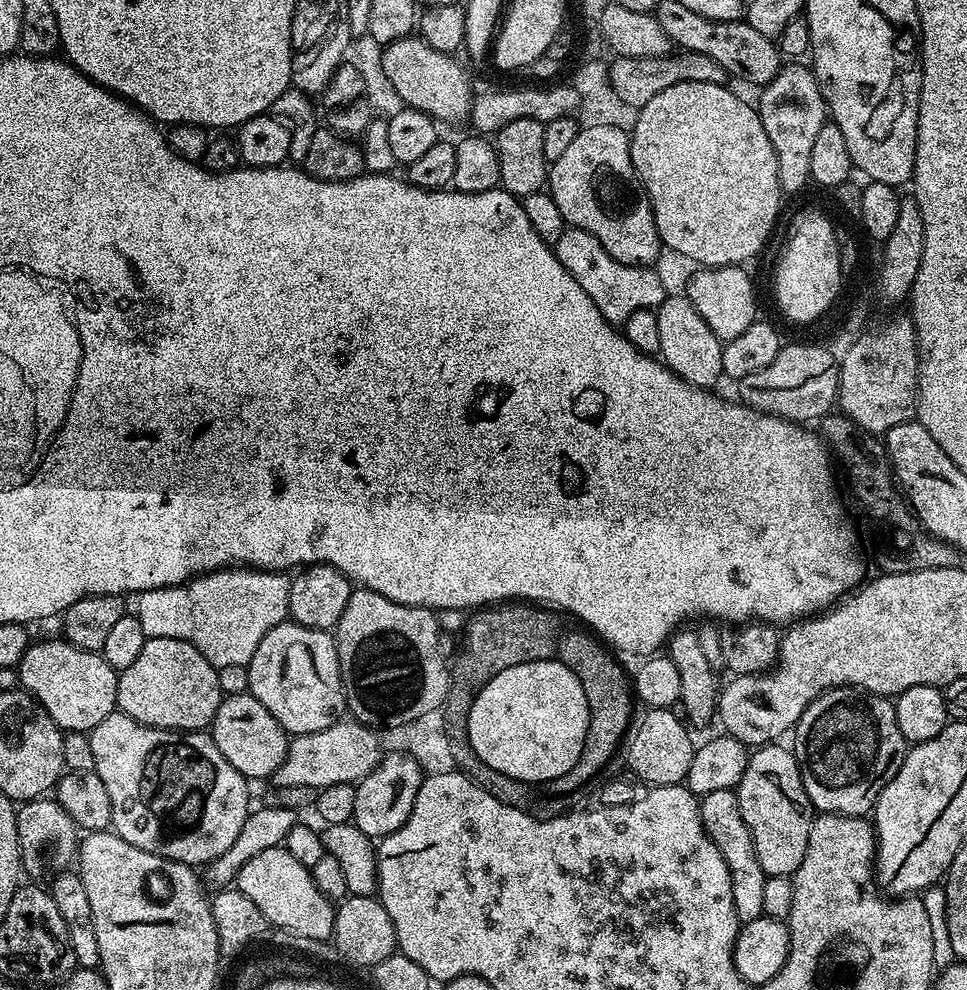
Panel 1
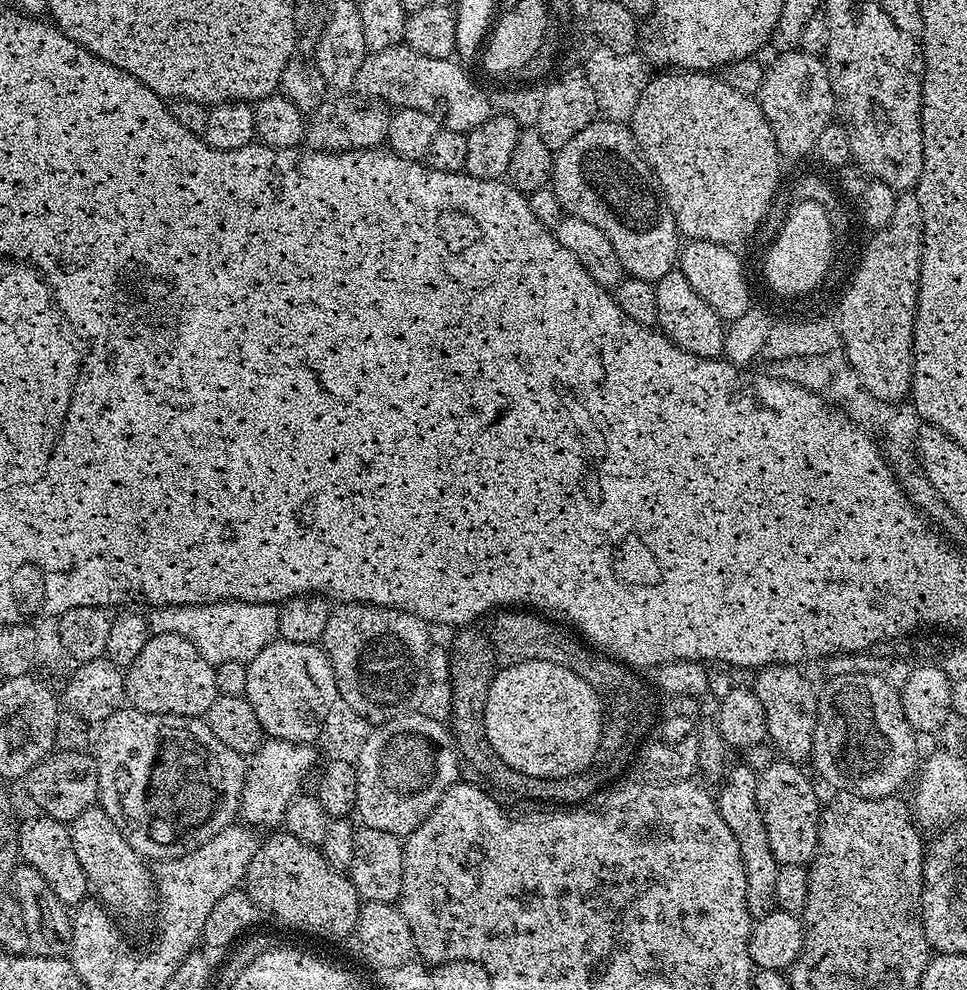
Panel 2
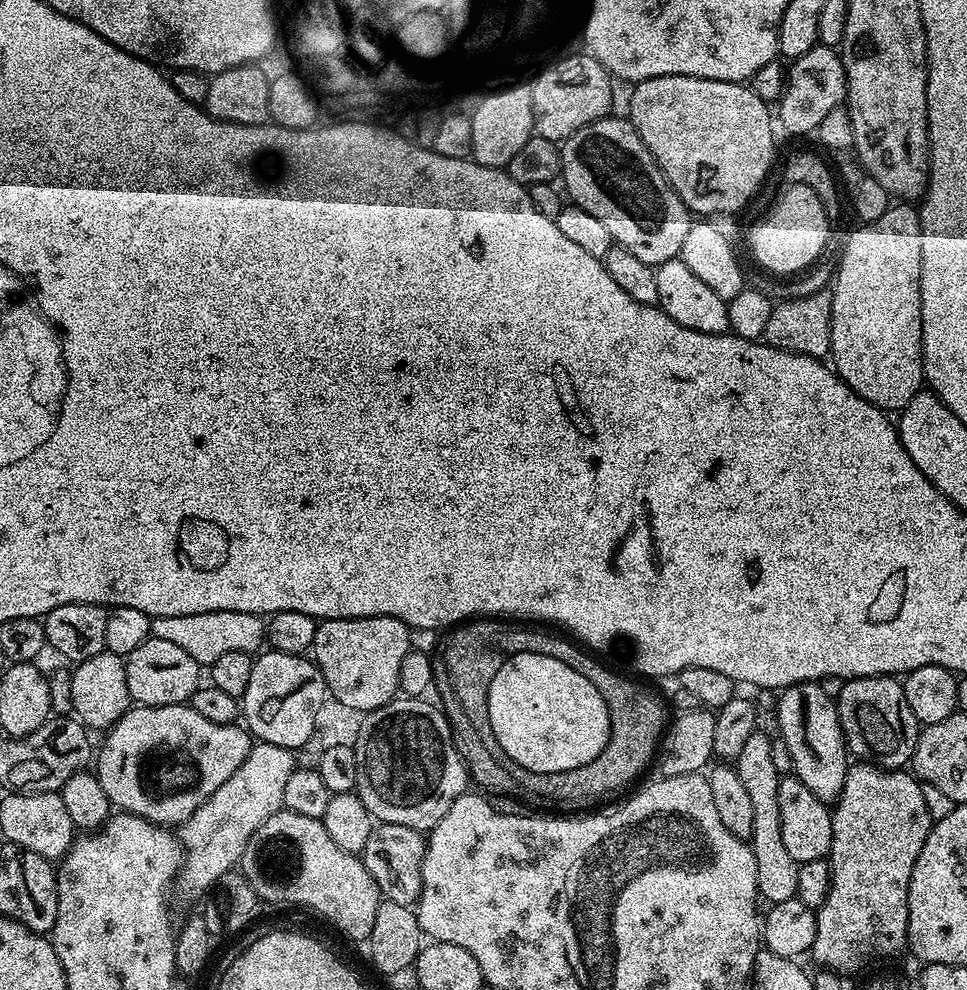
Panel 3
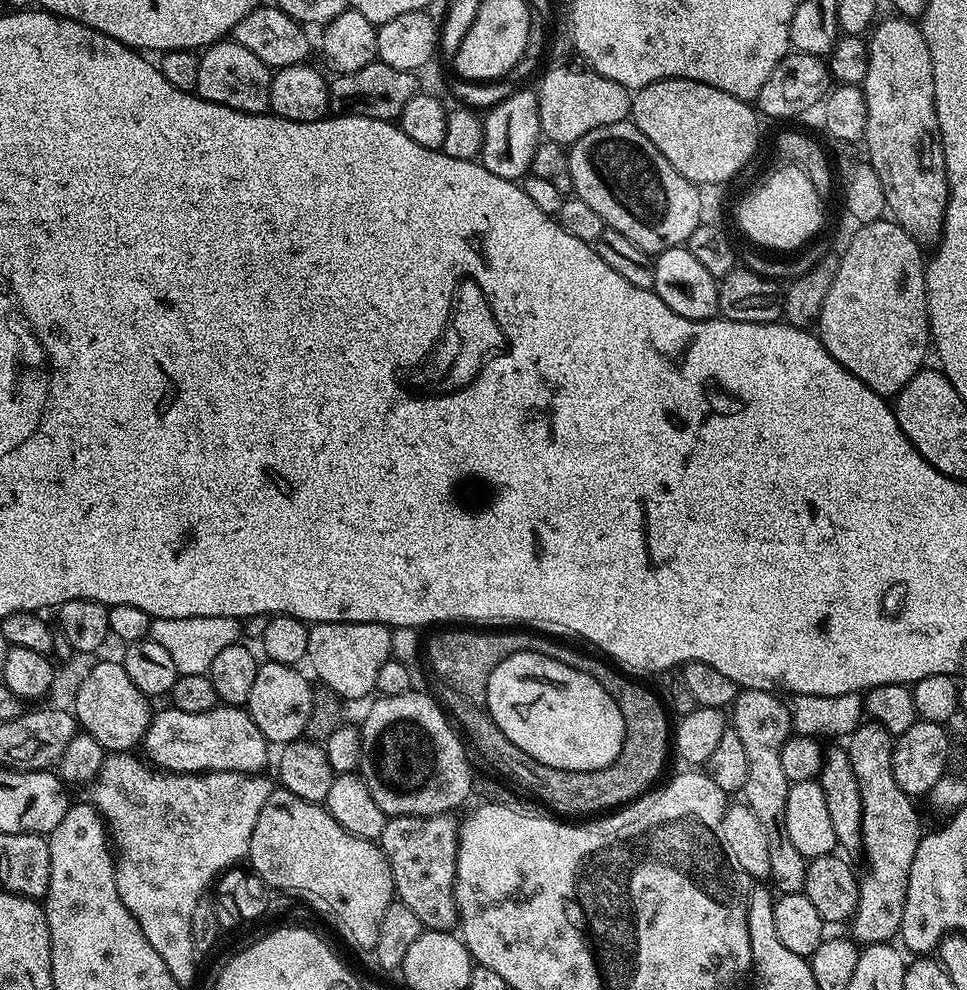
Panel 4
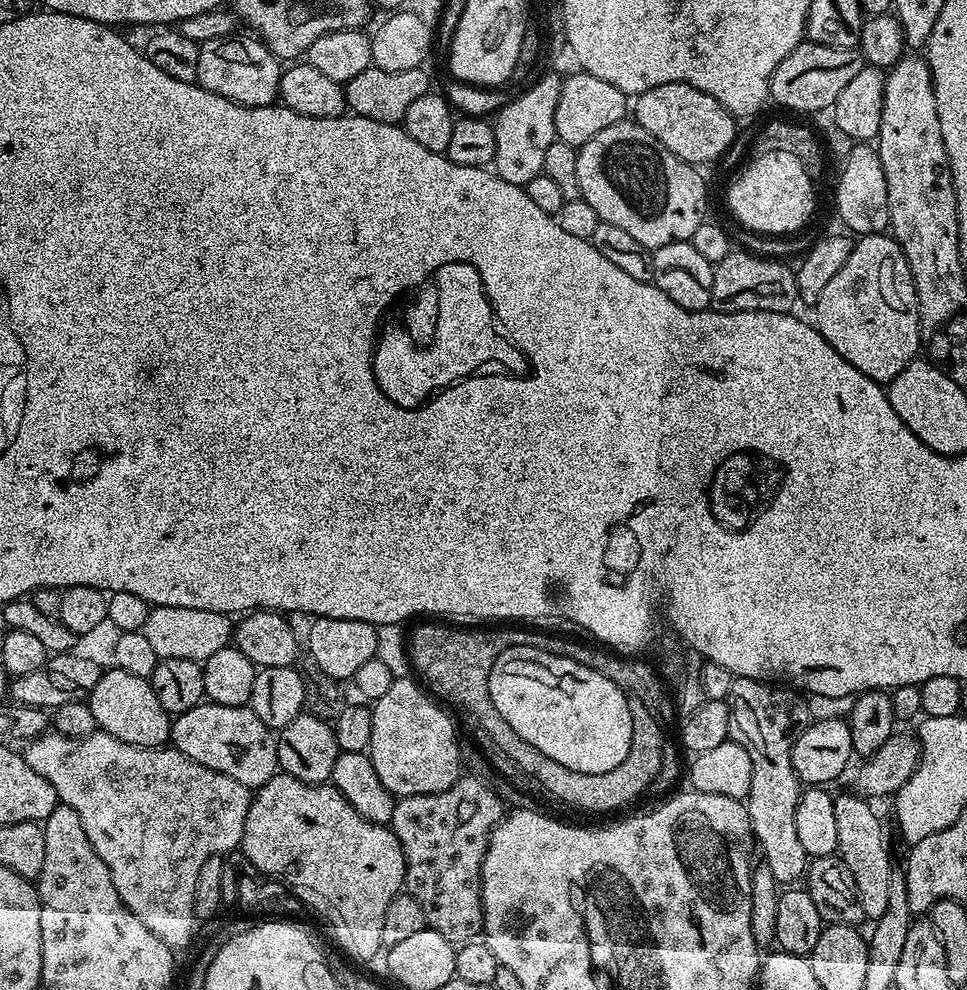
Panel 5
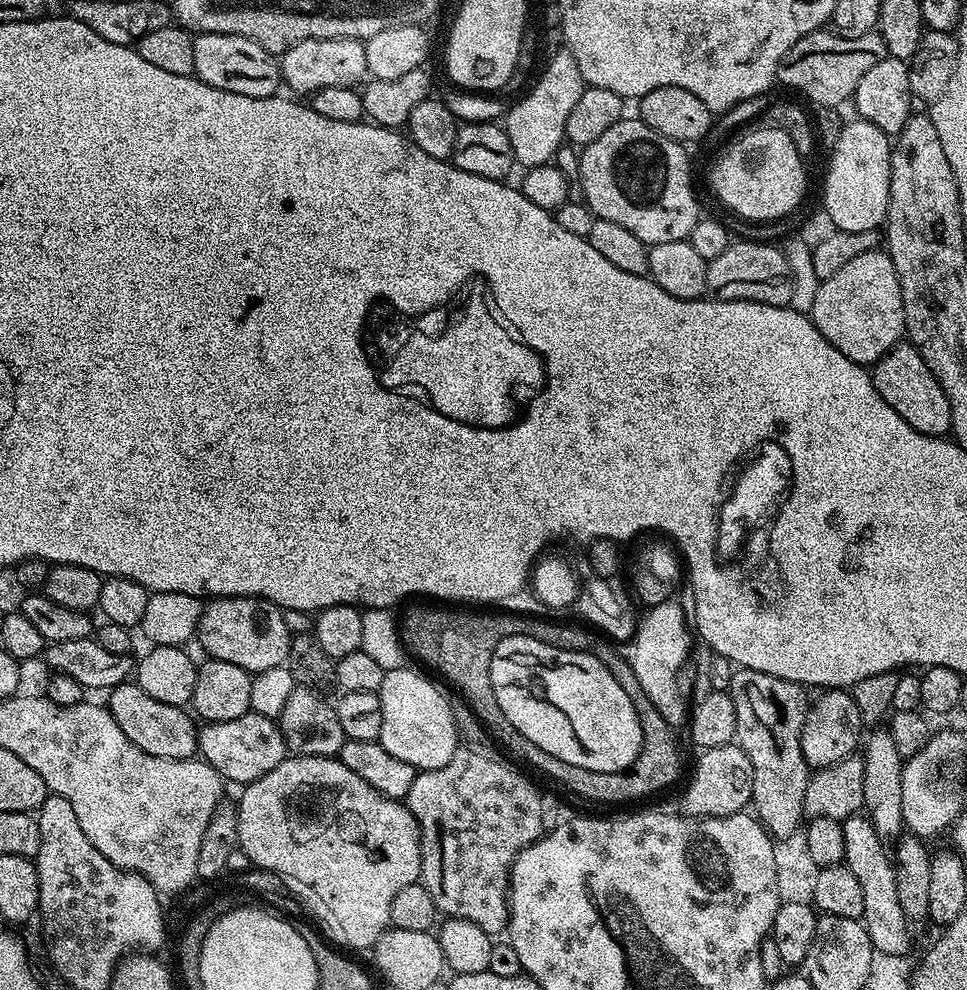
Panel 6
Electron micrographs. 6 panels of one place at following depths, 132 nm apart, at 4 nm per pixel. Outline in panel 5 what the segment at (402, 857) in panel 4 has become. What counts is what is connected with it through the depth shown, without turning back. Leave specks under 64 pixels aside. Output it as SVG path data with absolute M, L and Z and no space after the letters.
M464 774L460 779L454 782L454 786L450 786L450 790L442 790L438 794L414 794L413 796L402 796L397 799L394 806L394 818L390 825L393 834L398 838L398 842L404 851L404 883L406 885L407 895L413 896L418 902L418 906L422 906L422 914L426 914L426 922L428 927L433 928L438 934L442 934L442 938L446 938L452 945L459 946L472 941L483 933L484 930L484 907L482 906L482 894L480 893L480 875L482 874L482 862L484 855L488 849L488 840L492 837L492 831L496 829L496 825L504 819L506 815L505 801L500 799L500 795L490 786L486 786L486 782L482 782L478 778Z

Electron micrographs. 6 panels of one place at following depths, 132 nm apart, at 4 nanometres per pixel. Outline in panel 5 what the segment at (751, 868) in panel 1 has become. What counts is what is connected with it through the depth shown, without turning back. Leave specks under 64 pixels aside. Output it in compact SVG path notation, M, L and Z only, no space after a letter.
M735 677L727 698L730 710L729 737L750 754L750 790L748 791L748 817L755 841L764 854L762 863L770 868L780 886L792 886L805 875L810 858L802 850L794 814L798 814L798 802L802 785L796 777L792 761L792 747L800 733L808 727L810 717L807 699L799 691L772 682Z

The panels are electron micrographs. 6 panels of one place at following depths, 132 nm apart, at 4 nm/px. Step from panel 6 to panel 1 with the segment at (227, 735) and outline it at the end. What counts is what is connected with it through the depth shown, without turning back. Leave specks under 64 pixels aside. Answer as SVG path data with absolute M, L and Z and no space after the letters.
M119 710L111 712L90 733L90 750L94 750L94 766L106 794L110 794L111 827L130 846L138 846L150 854L177 860L189 866L207 866L217 860L238 838L246 822L249 781L226 758L207 731L171 732L138 723Z

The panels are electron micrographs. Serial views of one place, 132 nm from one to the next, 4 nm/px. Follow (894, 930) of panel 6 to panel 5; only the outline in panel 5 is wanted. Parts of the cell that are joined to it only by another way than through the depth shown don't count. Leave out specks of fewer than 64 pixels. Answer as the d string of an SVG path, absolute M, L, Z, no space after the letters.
M859 794L839 796L834 799L834 819L838 830L838 846L836 851L842 862L850 870L854 878L854 886L858 886L858 902L862 902L862 910L869 921L875 922L882 917L886 909L887 878L890 869L888 863L888 844L884 841L884 828L871 808L869 801Z

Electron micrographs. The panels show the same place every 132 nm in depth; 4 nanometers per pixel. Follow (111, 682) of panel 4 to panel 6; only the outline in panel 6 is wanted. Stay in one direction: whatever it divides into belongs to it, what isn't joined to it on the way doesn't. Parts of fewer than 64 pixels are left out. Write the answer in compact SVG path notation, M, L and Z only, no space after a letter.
M135 682L118 684L107 696L108 712L114 722L122 726L122 734L126 734L126 738L130 738L138 750L146 750L146 754L154 754L158 758L175 760L191 760L197 755L198 724L184 708L158 702L158 698L150 698L150 694L146 694L146 690L142 690Z

